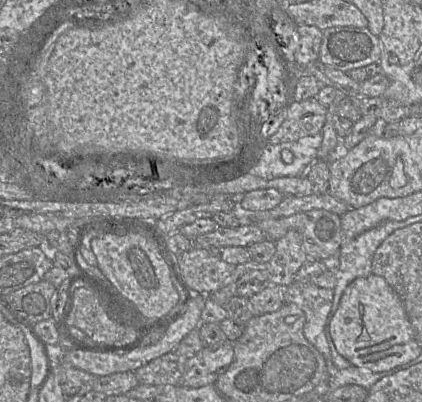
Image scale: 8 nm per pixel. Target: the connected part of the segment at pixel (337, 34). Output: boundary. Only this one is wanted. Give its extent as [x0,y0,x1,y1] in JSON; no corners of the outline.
[318,26,380,72]

